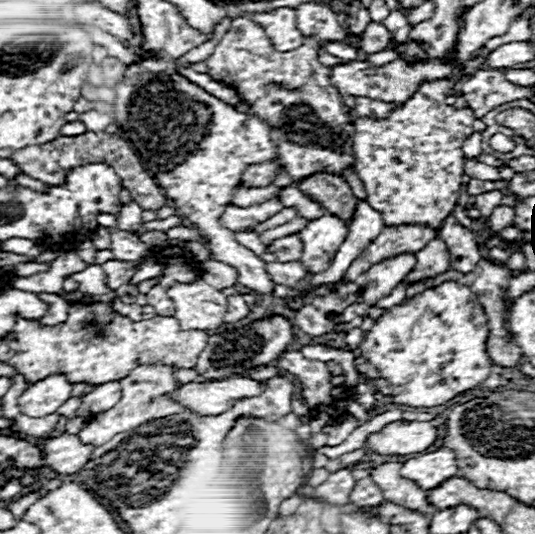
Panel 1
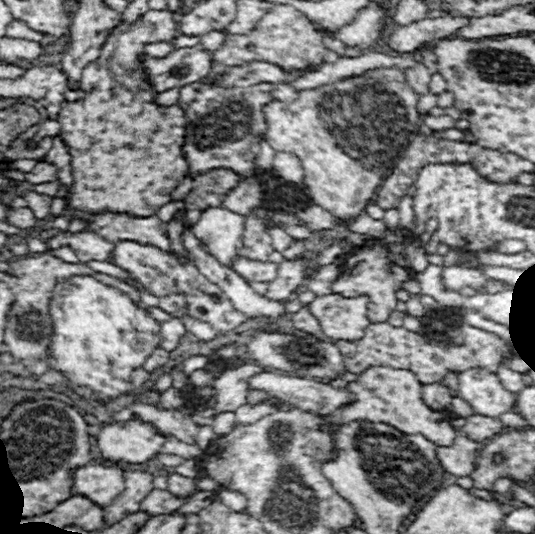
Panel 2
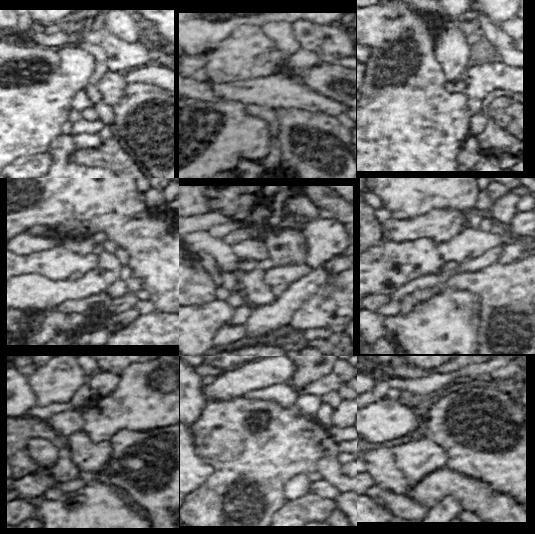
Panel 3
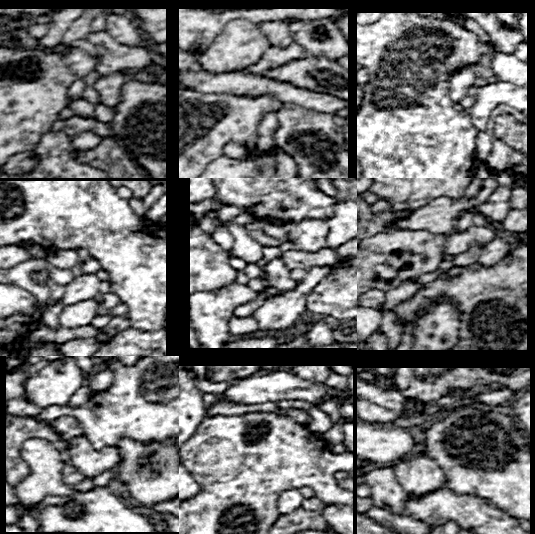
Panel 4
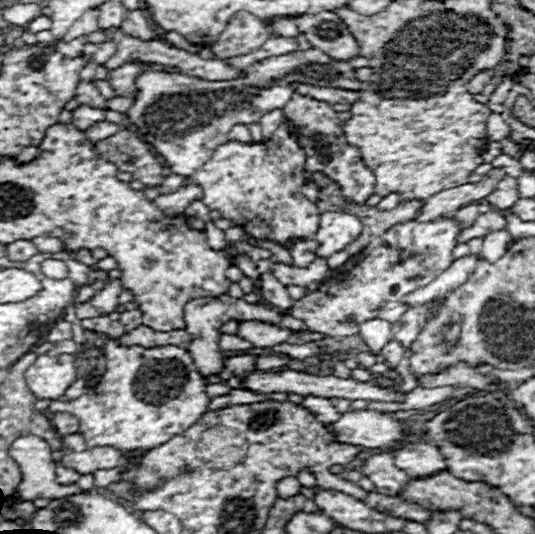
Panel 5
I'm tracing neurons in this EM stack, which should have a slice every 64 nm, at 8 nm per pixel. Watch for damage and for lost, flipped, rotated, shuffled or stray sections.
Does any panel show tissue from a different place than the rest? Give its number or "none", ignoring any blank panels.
none

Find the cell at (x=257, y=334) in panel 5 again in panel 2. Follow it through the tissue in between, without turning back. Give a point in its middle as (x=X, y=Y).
(x=249, y=302)

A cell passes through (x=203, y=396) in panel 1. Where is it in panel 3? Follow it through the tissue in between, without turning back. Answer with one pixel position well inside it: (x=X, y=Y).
(x=258, y=374)

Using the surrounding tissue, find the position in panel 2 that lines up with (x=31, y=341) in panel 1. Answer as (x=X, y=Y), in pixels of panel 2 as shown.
(x=504, y=343)

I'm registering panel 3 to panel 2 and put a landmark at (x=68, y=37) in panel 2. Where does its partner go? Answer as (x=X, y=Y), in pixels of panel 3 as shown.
(x=459, y=32)

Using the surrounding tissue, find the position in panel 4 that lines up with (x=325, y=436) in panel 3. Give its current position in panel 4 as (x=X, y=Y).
(x=320, y=453)

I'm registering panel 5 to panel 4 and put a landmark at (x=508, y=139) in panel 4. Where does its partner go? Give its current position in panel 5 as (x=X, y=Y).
(x=520, y=121)

